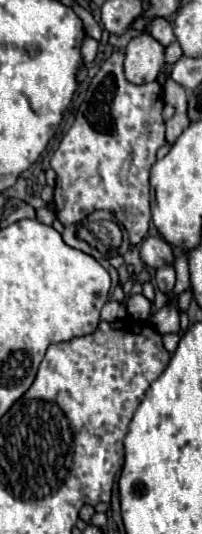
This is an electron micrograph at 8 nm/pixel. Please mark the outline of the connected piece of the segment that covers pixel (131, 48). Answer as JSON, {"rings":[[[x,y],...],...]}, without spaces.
{"rings":[[[142,32],[128,42],[124,72],[132,84],[156,80],[162,66],[164,66],[164,46],[148,32]]]}

